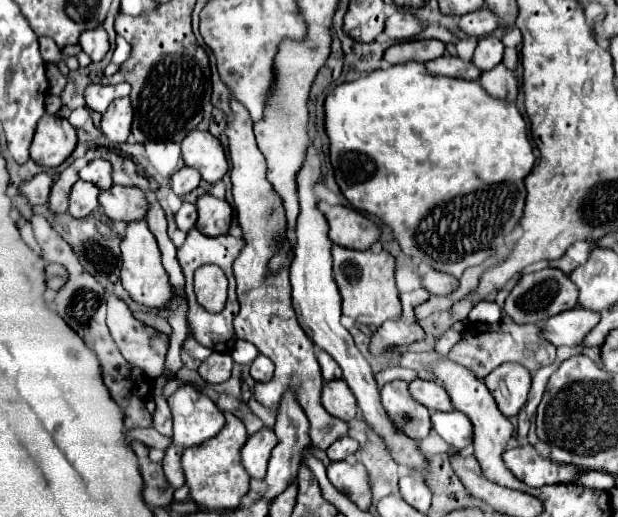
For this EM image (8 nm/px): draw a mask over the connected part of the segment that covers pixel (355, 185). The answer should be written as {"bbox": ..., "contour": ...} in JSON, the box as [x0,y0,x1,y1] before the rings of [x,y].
{"bbox":[325,63,535,277],"contour":[[[403,63],[393,65],[387,69],[377,69],[357,81],[341,83],[337,85],[325,99],[325,131],[329,137],[329,159],[335,171],[335,181],[341,189],[341,193],[347,197],[347,201],[369,215],[375,215],[381,219],[383,225],[391,227],[395,239],[401,245],[401,251],[413,259],[419,259],[427,263],[435,271],[445,271],[453,277],[461,277],[461,273],[471,267],[483,263],[499,241],[503,241],[505,235],[513,231],[513,227],[523,217],[525,207],[525,177],[531,173],[535,155],[533,147],[527,139],[525,121],[519,115],[517,107],[513,103],[491,99],[485,89],[479,85],[479,81],[465,81],[465,79],[453,79],[453,77],[435,77],[429,75],[423,63]]]}

